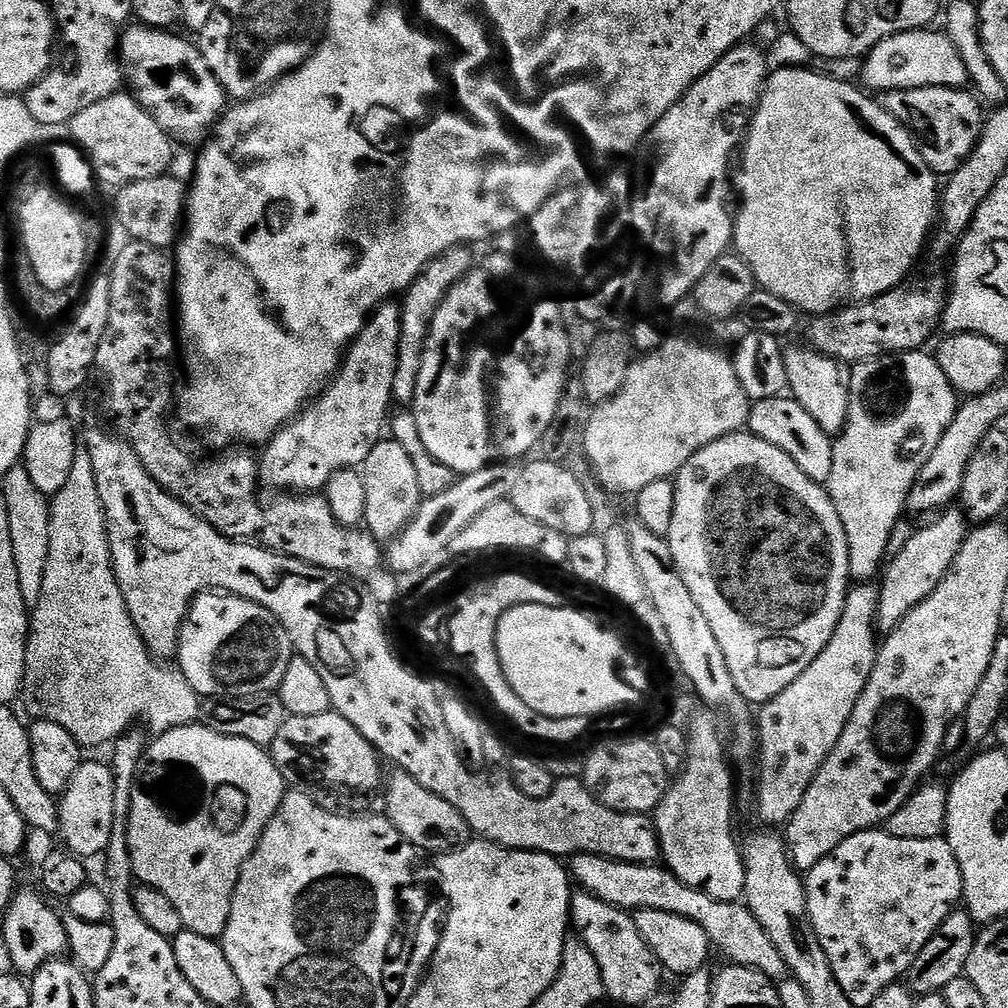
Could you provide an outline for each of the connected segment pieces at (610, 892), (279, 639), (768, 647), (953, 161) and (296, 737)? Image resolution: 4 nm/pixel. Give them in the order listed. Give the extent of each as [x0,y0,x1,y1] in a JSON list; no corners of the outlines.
[[570,852,789,982],[178,590,293,698],[667,430,850,706],[878,88,986,178],[270,710,382,792]]

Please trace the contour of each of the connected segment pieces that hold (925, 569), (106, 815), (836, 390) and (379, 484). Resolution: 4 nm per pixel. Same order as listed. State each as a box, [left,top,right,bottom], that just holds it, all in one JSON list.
[[876,506,970,634],[58,759,114,858],[784,346,852,438],[362,438,422,542]]

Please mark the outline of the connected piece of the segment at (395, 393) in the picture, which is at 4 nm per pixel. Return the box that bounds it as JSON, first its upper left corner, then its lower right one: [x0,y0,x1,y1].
[392,246,474,405]

